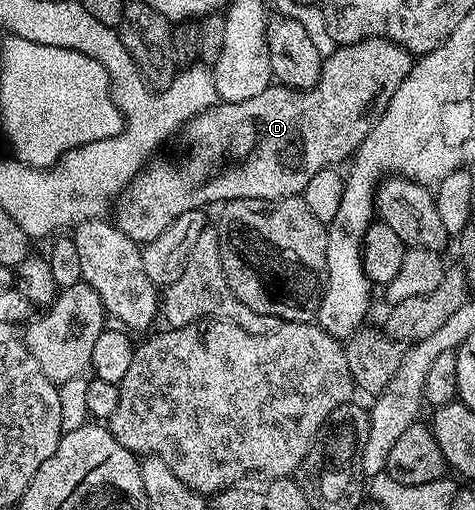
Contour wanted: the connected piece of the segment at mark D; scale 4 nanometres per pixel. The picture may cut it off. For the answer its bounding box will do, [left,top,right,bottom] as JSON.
[116,36,414,246]

